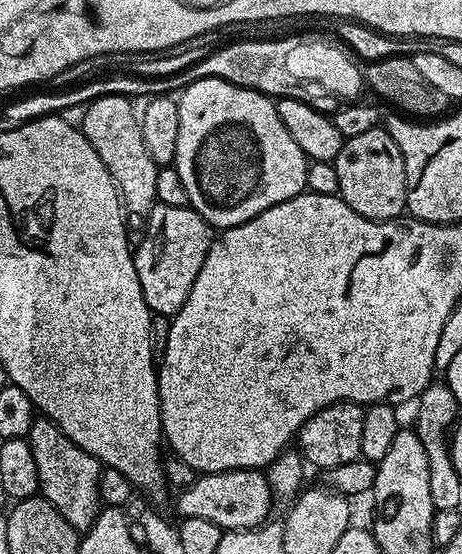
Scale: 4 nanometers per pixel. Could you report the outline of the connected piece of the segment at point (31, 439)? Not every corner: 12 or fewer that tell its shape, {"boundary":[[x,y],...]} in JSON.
{"boundary":[[52,419],[26,438],[39,494],[75,531],[102,510],[102,464]]}

